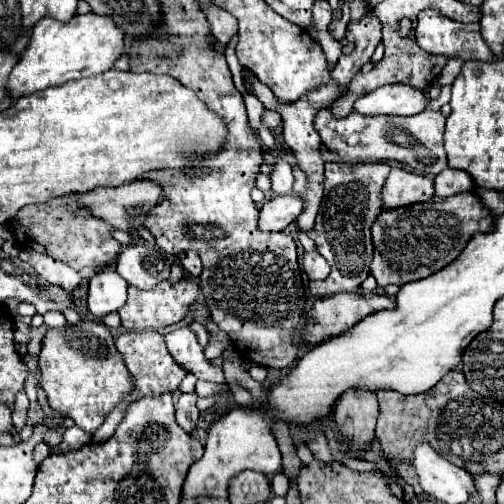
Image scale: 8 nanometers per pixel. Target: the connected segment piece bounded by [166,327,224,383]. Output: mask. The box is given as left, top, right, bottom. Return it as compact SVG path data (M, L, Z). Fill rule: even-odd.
M180 327L166 335L166 345L170 349L170 355L174 361L186 369L188 373L196 375L202 381L212 383L224 383L224 371L218 365L212 365L204 353L200 343L196 341L196 335L190 331L190 327Z

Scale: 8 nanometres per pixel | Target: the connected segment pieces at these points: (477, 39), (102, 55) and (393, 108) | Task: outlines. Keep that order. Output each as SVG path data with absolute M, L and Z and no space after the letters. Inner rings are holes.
M436 9L422 11L416 21L416 43L426 51L434 55L446 55L446 57L458 57L462 61L494 61L494 55L486 41L480 35L480 23L456 23L438 13Z
M86 13L74 15L68 23L62 23L52 17L44 17L34 27L30 45L26 47L20 63L10 73L8 93L12 99L20 95L30 95L36 91L44 91L46 87L64 85L72 79L92 77L112 69L114 61L124 53L124 35L122 29L106 15Z
M390 83L356 99L354 109L362 115L414 115L426 111L426 105L424 91L404 83Z

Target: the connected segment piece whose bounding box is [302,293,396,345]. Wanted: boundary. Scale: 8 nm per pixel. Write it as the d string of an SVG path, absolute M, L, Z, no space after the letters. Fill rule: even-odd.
M338 293L334 297L324 297L324 299L318 299L312 307L312 317L308 319L304 331L302 331L302 339L310 345L318 345L322 343L324 339L328 337L334 337L346 329L350 329L352 325L356 325L356 321L372 315L374 311L380 311L380 309L394 309L394 299L388 297L388 295L378 295L378 293Z

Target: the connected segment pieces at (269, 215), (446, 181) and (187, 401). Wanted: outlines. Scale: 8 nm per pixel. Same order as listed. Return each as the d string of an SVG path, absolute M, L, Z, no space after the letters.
M278 195L260 209L262 231L284 231L302 213L302 199L296 195Z
M444 169L434 177L434 191L438 197L450 197L472 189L474 189L474 183L470 181L468 173L462 173L460 169Z
M182 393L176 403L176 421L186 433L194 431L198 417L200 417L200 411L196 407L196 399L198 399L196 393Z

